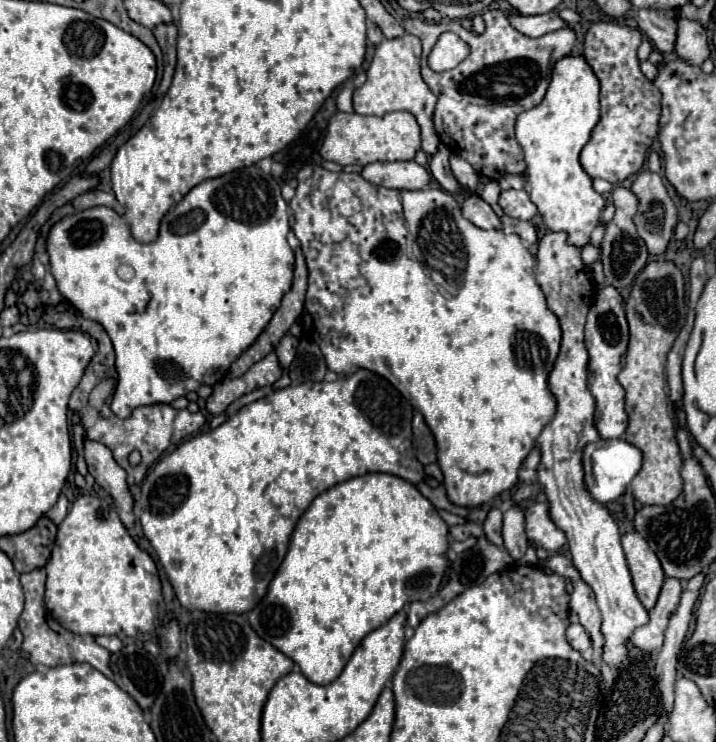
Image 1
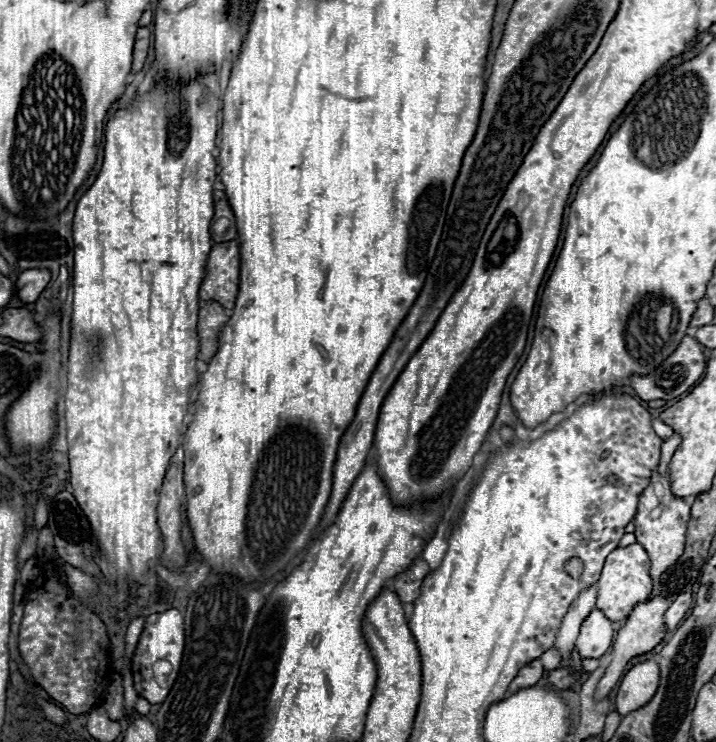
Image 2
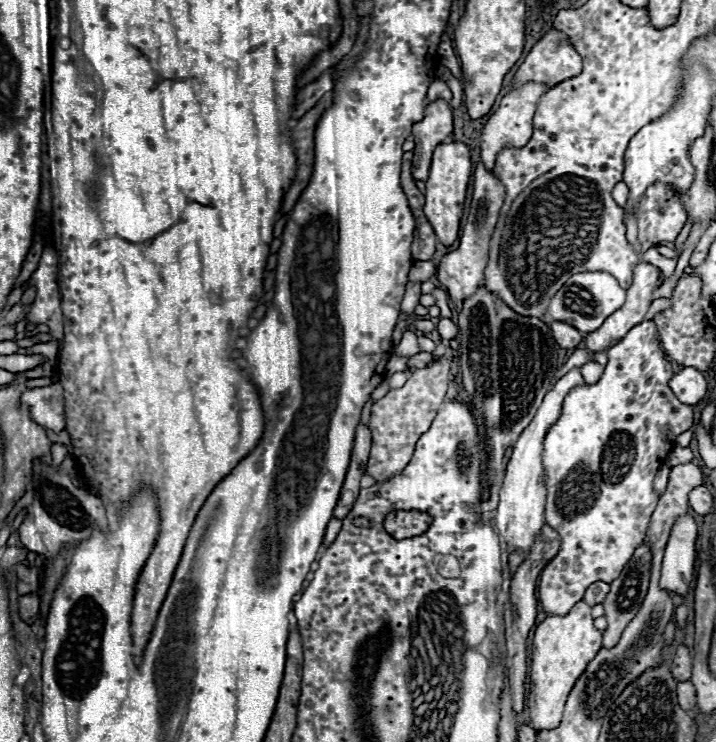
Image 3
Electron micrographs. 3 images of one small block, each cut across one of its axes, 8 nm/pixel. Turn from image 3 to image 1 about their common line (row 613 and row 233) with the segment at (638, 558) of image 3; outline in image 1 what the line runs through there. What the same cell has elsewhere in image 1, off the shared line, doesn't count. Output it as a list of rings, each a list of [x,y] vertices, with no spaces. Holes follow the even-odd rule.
[[[618,186],[612,192],[612,200],[616,206],[616,214],[614,214],[612,222],[606,226],[606,234],[602,240],[602,264],[604,264],[606,282],[612,284],[614,288],[622,290],[622,288],[628,288],[634,282],[636,274],[646,266],[648,250],[646,250],[644,240],[638,236],[636,224],[634,224],[634,216],[638,212],[638,204],[640,204],[638,196],[630,188]]]

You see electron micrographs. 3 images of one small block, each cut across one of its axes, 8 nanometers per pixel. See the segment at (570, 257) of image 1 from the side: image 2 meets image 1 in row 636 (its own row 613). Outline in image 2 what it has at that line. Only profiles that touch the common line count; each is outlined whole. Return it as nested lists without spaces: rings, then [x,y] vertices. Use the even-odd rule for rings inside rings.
[[[640,544],[618,546],[604,564],[602,576],[598,580],[598,602],[596,608],[606,614],[612,622],[624,622],[630,616],[630,610],[644,602],[652,592],[652,578],[650,578],[650,558]]]

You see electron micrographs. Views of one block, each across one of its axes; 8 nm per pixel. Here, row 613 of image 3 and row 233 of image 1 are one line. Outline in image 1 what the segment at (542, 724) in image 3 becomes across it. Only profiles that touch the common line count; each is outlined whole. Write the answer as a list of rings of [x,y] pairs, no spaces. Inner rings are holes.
[[[570,54],[570,56],[560,58],[554,64],[552,80],[550,80],[544,100],[538,106],[534,106],[532,110],[522,112],[516,120],[516,140],[524,150],[524,160],[528,166],[526,178],[528,178],[528,186],[530,186],[530,198],[538,206],[538,212],[542,214],[546,228],[554,230],[554,232],[556,230],[568,232],[570,244],[576,244],[576,246],[584,246],[590,242],[590,234],[596,228],[600,214],[606,206],[604,198],[594,190],[592,178],[584,172],[584,168],[580,164],[580,152],[582,152],[584,144],[592,138],[592,130],[600,120],[598,94],[600,94],[600,82],[598,82],[594,70],[590,68],[588,60],[582,54],[580,56]]]

